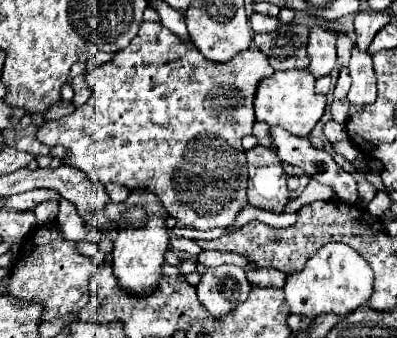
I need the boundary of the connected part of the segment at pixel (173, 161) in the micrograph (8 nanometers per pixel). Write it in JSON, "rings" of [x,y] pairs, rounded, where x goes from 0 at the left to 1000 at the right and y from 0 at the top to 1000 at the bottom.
{"rings":[[[360,65],[350,101],[335,112],[335,124],[290,160],[285,183],[270,183],[264,195],[234,201],[214,219],[219,254],[229,260],[229,284],[224,296],[189,320],[174,343],[159,343],[139,361],[113,361],[98,379],[98,420],[118,426],[118,432],[164,432],[179,462],[169,473],[174,491],[214,509],[229,533],[249,533],[259,544],[270,538],[295,538],[325,562],[345,556],[345,550],[365,550],[375,562],[385,562],[385,574],[395,574],[411,598],[416,615],[426,621],[426,633],[451,651],[461,669],[481,669],[496,680],[531,680],[531,675],[577,675],[592,657],[592,639],[622,609],[622,473],[617,473],[617,444],[607,432],[607,408],[632,396],[632,379],[642,367],[642,325],[637,325],[637,296],[642,296],[642,272],[647,254],[662,231],[683,225],[693,207],[683,201],[673,166],[657,148],[612,148],[607,160],[587,166],[577,183],[526,183],[516,172],[506,172],[506,160],[496,160],[491,136],[481,124],[461,124],[451,107],[441,107],[431,89],[421,89],[406,65]]]}

